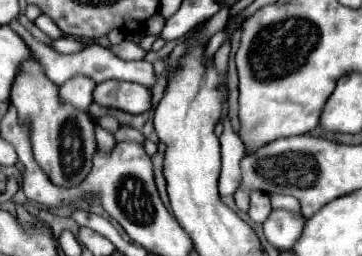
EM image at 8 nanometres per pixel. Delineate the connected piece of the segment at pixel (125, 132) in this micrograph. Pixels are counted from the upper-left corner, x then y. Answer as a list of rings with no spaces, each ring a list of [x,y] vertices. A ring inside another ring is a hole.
[[[121,124],[119,126],[119,130],[115,132],[115,140],[117,142],[123,142],[123,140],[135,140],[135,142],[141,142],[143,144],[143,134],[139,132],[139,130],[135,130],[135,128],[131,128],[131,126],[127,126],[127,124]]]

